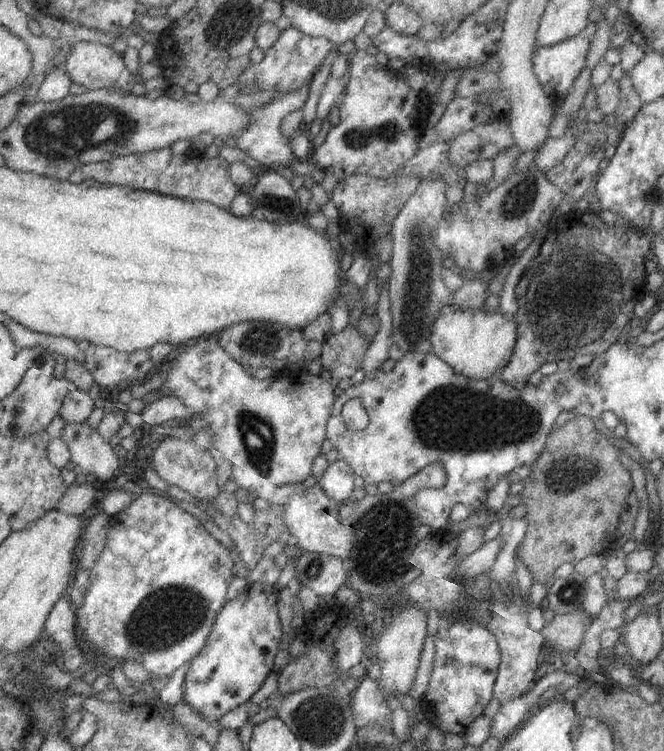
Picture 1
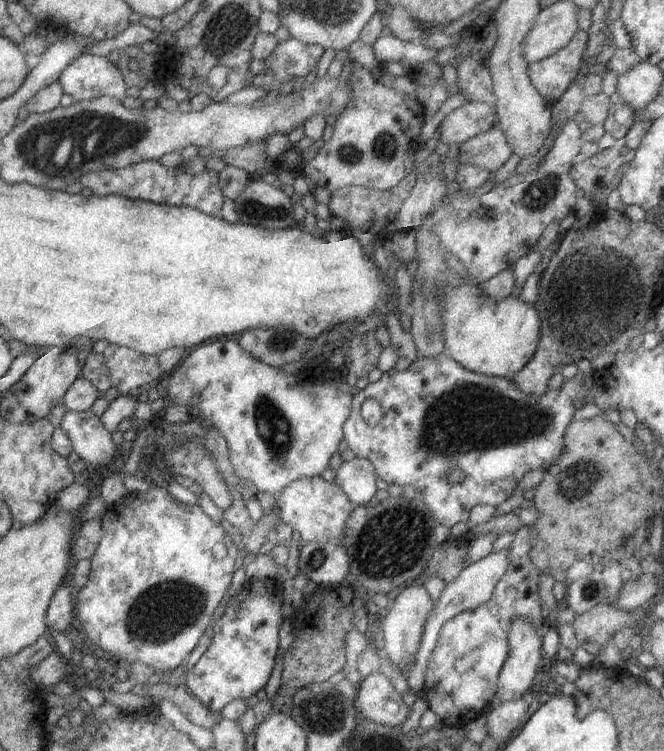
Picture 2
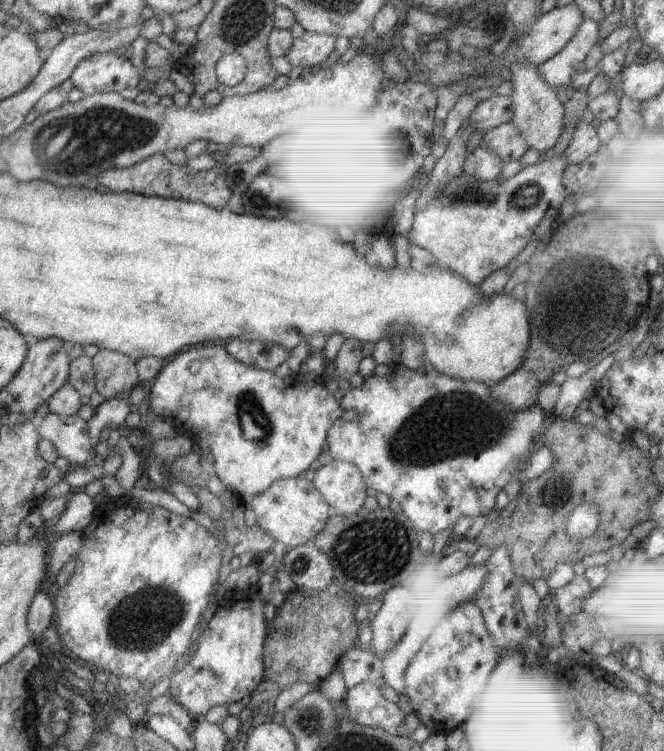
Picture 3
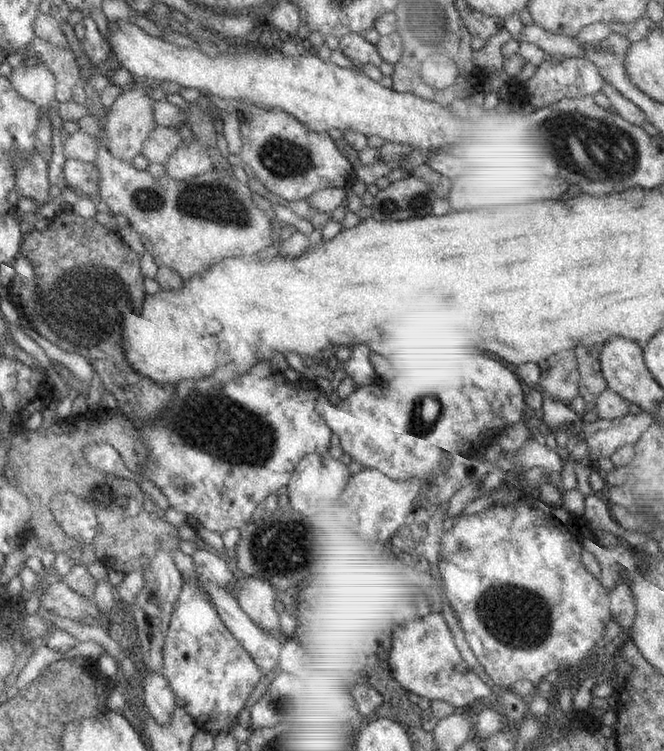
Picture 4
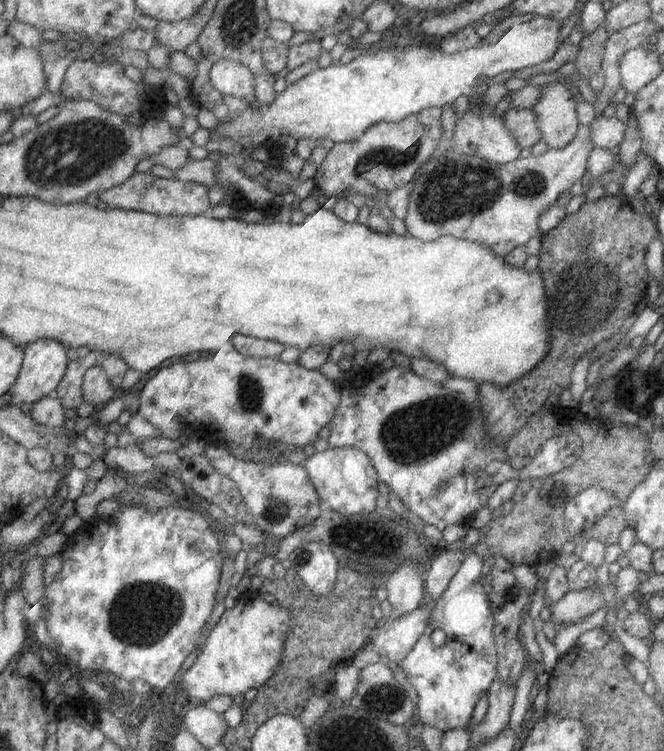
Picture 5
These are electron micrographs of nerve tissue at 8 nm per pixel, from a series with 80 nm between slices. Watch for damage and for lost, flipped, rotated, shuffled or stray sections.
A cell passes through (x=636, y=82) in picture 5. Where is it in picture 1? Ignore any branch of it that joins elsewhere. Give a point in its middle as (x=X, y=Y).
(x=650, y=77)

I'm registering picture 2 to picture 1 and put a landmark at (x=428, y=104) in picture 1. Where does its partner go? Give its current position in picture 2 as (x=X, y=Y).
(x=423, y=113)

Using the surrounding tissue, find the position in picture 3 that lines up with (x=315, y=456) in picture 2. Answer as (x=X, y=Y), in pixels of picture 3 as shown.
(x=302, y=461)

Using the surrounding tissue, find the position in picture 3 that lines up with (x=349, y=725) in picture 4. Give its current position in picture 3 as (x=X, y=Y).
(x=306, y=729)

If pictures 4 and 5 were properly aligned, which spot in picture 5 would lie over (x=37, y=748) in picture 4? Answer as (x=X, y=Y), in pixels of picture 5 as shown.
(x=626, y=742)

